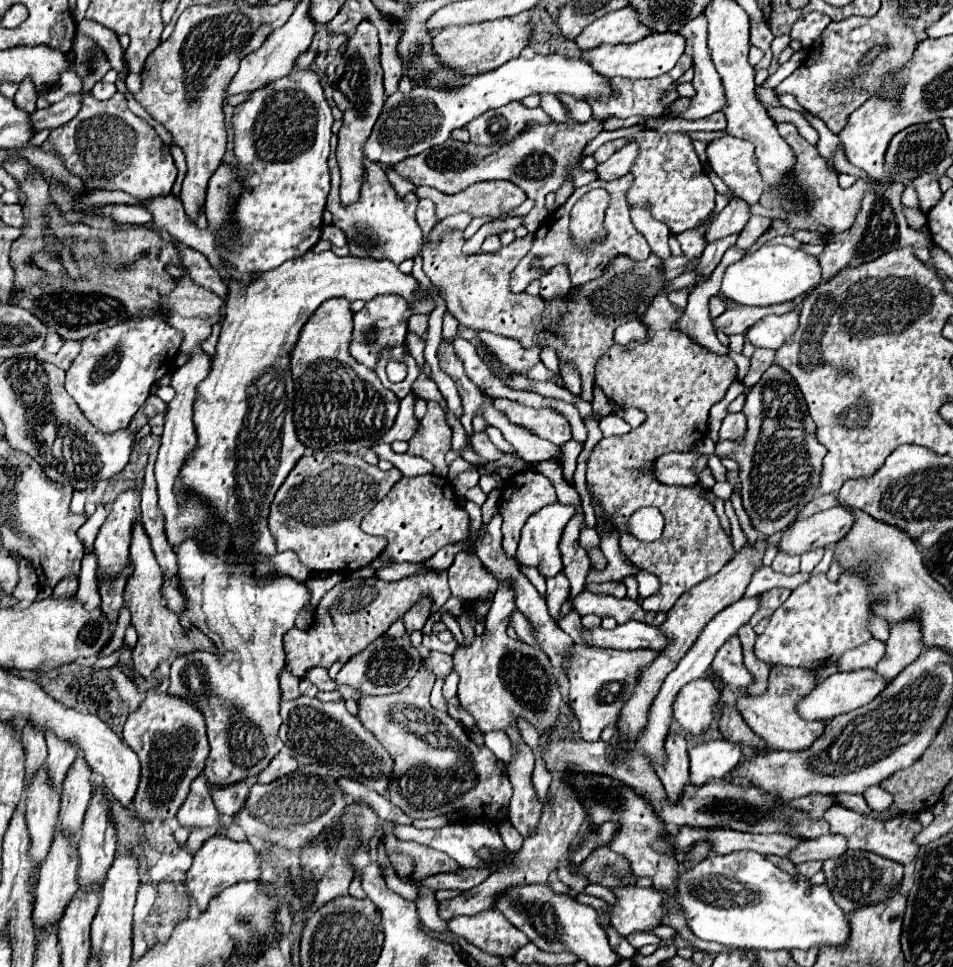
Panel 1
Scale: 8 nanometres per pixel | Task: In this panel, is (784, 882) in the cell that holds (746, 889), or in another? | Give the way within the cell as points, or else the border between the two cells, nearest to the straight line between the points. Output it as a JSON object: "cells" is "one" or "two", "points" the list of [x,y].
{"cells":"one","points":[[767,886]]}

